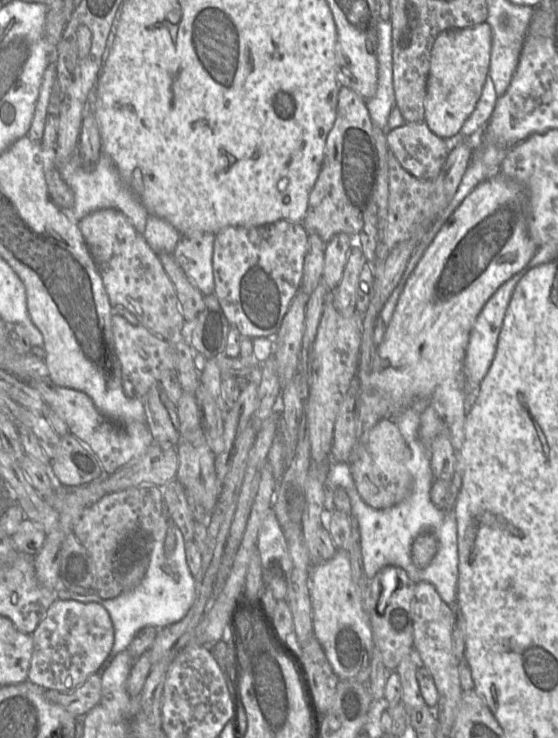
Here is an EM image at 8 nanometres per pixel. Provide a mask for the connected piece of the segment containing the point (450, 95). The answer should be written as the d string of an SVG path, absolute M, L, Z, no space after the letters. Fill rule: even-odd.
M487 22L438 35L432 52L427 80L424 122L438 137L455 136L474 111L489 73L492 30Z

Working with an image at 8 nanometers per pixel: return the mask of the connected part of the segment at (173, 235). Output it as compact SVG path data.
M149 213L143 236L152 251L159 255L173 254L181 234L165 219Z

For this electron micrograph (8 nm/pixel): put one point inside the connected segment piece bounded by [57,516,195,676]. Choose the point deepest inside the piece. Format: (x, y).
(164, 596)

